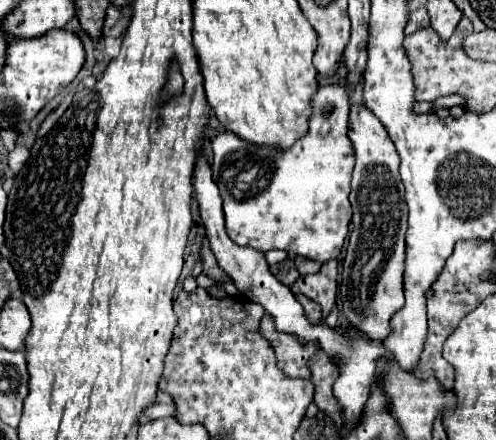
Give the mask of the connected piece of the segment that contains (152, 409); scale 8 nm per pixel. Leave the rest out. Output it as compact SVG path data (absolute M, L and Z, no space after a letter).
M157 391L157 399L155 399L153 405L147 407L145 417L147 417L147 419L159 419L159 417L167 417L167 415L171 417L173 411L175 411L175 407L173 407L173 399L169 399L167 393Z

